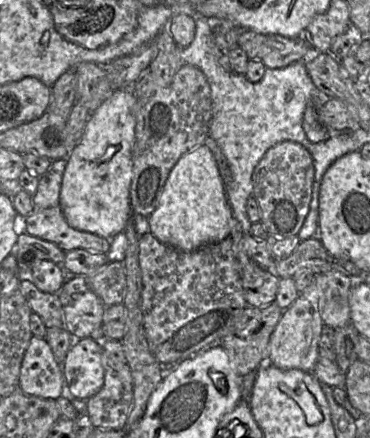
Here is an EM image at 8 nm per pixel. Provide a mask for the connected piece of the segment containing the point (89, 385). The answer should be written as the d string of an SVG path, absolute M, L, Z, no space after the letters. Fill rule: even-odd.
M90 338L75 340L61 366L70 393L77 399L88 400L104 384L102 341Z

